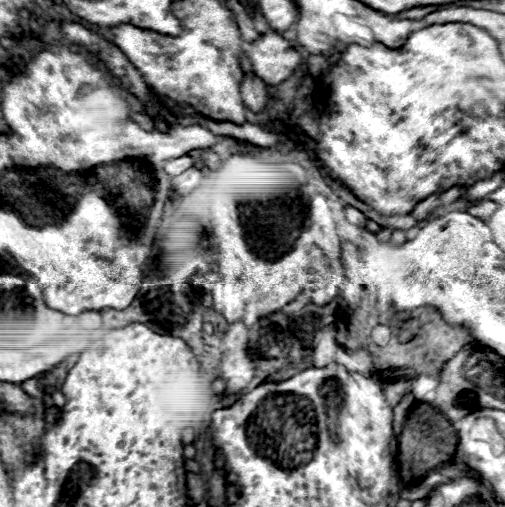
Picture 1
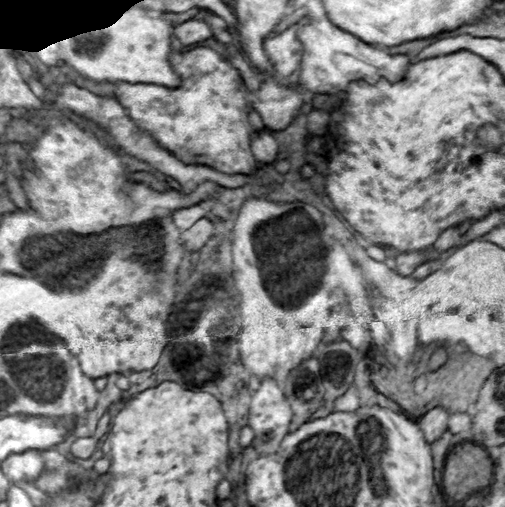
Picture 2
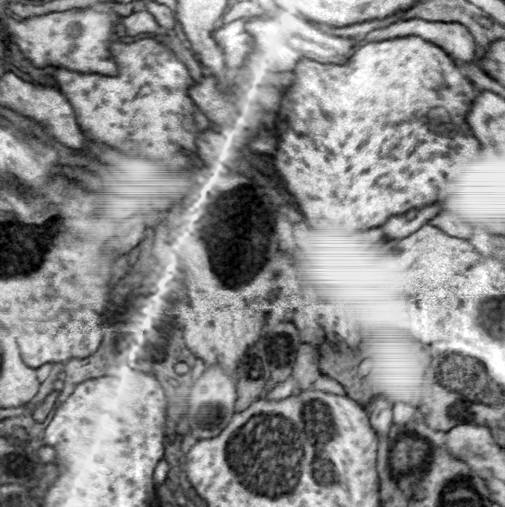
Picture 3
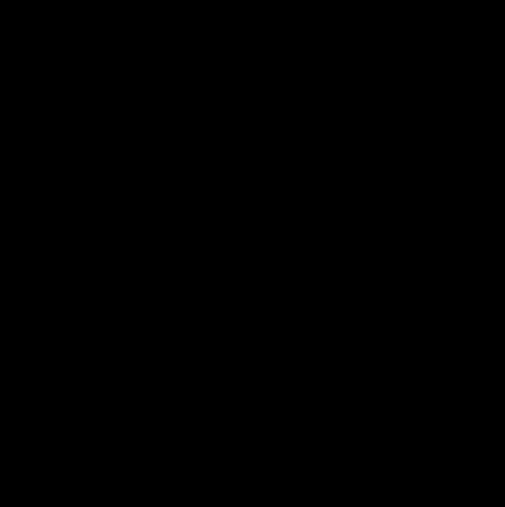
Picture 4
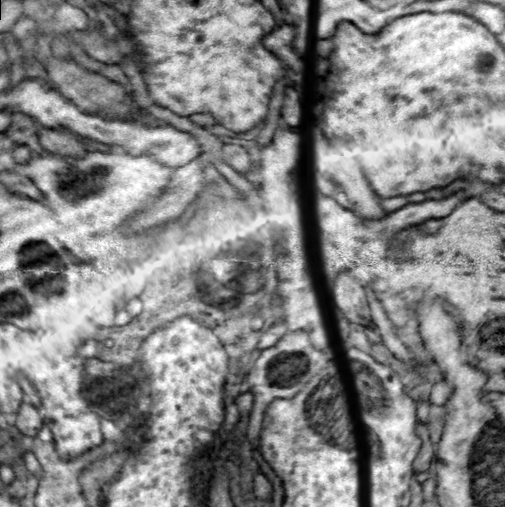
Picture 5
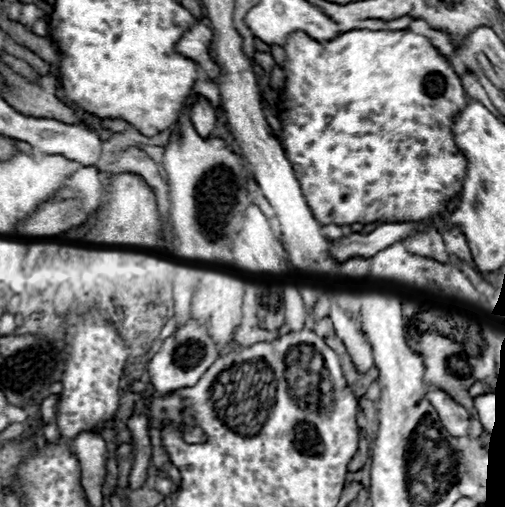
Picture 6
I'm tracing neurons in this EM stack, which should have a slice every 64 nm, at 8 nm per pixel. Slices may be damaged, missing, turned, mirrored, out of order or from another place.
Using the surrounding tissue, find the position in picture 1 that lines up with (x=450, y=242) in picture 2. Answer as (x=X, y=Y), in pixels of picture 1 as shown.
(x=430, y=210)

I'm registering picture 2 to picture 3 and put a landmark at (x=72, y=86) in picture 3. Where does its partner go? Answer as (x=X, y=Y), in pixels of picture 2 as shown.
(x=126, y=97)

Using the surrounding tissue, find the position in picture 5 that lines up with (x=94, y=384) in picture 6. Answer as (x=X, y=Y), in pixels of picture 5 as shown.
(x=189, y=401)

